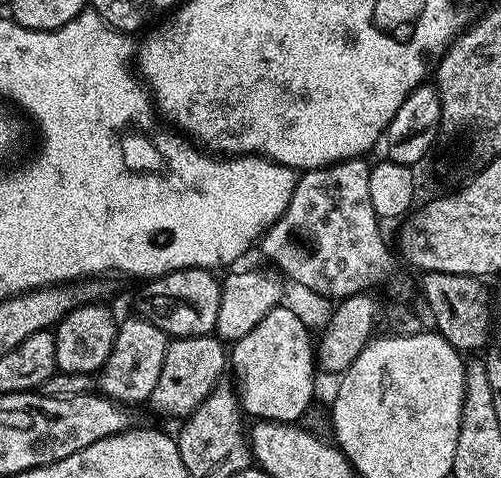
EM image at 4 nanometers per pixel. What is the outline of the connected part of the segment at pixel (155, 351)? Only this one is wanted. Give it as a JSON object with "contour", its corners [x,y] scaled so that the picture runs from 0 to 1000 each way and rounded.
{"contour":[[[271,659],[236,682],[226,734],[194,782],[194,814],[204,828],[263,851],[275,839],[291,841],[313,791],[321,785],[321,759],[329,759],[329,734],[337,720],[333,699],[323,697],[303,672]]]}

